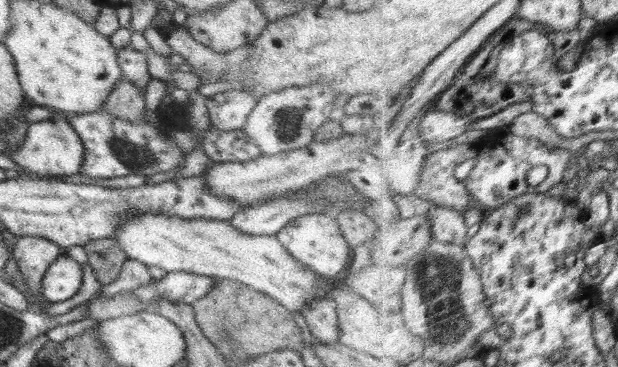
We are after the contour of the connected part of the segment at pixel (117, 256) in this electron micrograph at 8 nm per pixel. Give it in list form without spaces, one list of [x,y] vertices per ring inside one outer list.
[[[114,238],[90,241],[83,248],[102,286],[111,283],[119,275],[126,255]]]

